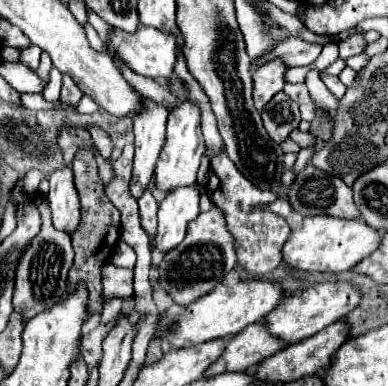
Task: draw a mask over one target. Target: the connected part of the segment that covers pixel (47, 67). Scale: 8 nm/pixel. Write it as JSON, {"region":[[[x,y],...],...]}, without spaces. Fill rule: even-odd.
{"region":[[[43,53],[43,55],[41,55],[39,69],[35,71],[35,73],[41,77],[41,81],[43,81],[43,83],[49,83],[49,71],[51,71],[51,67],[53,67],[53,63],[49,61],[49,55],[47,55],[47,53]]]}

